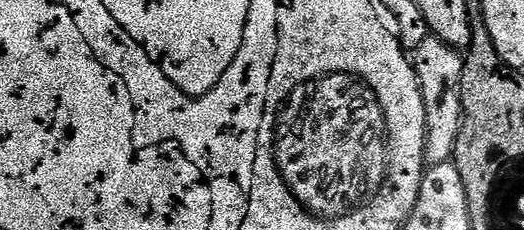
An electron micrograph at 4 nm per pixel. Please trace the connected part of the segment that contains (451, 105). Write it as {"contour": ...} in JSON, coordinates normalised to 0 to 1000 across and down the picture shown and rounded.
{"contour":[[[819,152],[790,235],[794,330],[802,348],[805,426],[813,461],[817,583],[813,696],[819,717],[851,713],[868,683],[878,552],[885,526],[882,478],[882,304],[885,243],[872,213],[851,200],[832,157]]]}

